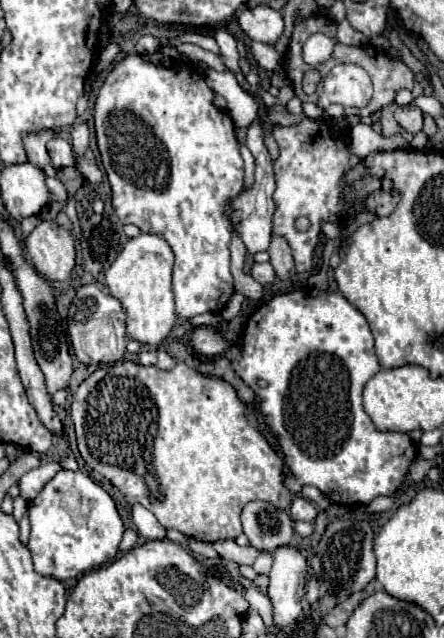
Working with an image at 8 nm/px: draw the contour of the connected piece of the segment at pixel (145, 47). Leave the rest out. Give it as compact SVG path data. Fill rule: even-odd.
M145 35L139 39L136 44L135 50L137 53L142 54L153 54L158 51L161 47L160 41L158 38L152 35Z

